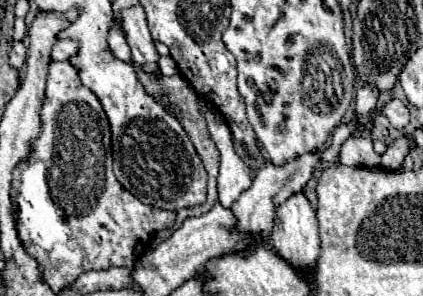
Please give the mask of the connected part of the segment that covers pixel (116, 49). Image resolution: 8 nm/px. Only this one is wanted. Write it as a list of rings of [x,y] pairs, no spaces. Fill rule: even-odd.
[[[114,21],[112,23],[112,29],[110,29],[110,35],[108,35],[108,45],[112,49],[112,55],[114,57],[120,57],[122,61],[131,61],[132,53],[130,53],[130,47],[128,47],[128,41],[120,29],[120,23]]]

